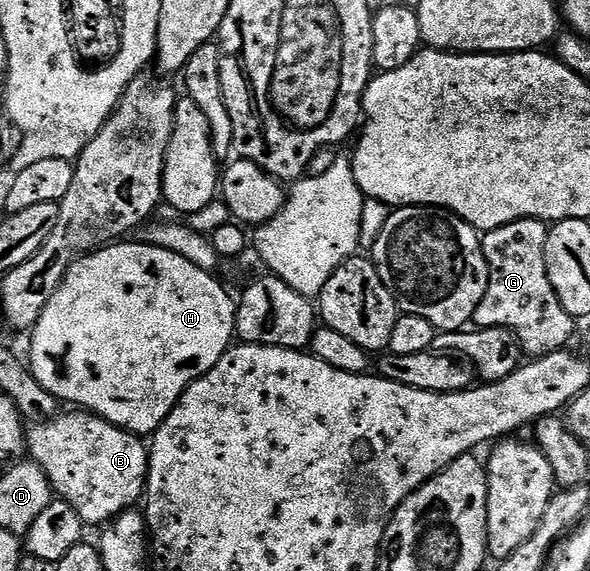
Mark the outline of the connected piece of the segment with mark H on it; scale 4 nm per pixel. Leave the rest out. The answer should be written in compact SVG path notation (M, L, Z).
M117 241L109 246L99 248L87 255L80 256L76 262L70 265L66 277L58 285L54 297L46 301L46 309L42 309L42 317L38 317L35 327L30 332L32 348L26 354L26 362L32 368L34 377L42 389L57 399L57 401L68 402L85 411L91 411L99 415L107 423L121 427L124 431L131 431L134 435L141 437L151 436L166 421L166 417L174 409L174 405L182 397L182 393L198 377L202 377L226 354L229 347L233 346L236 335L236 304L237 300L219 283L213 272L206 269L198 269L191 261L186 261L178 253L170 253L170 249L158 249L149 243L139 241Z

